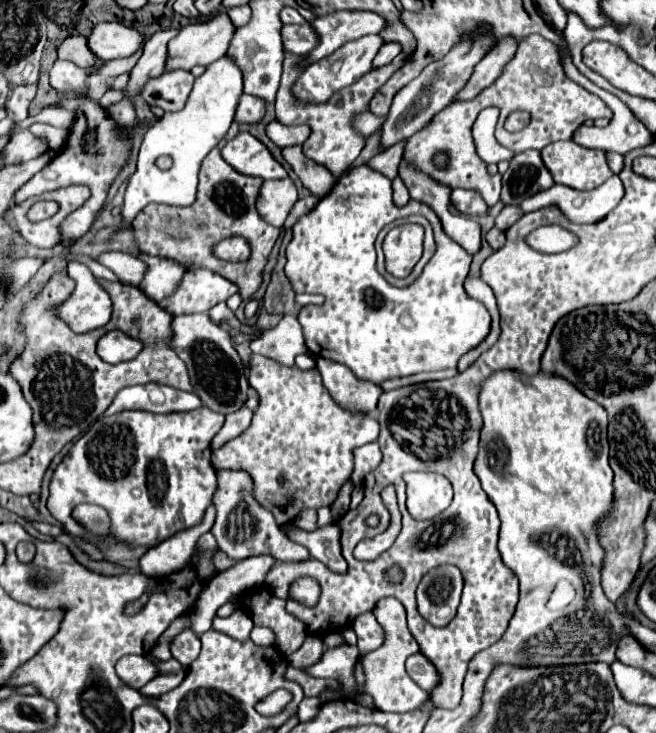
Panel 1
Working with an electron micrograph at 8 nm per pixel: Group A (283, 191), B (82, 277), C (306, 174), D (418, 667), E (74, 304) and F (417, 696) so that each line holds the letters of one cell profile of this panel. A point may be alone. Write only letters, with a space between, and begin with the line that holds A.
A
B E
C
D
F

